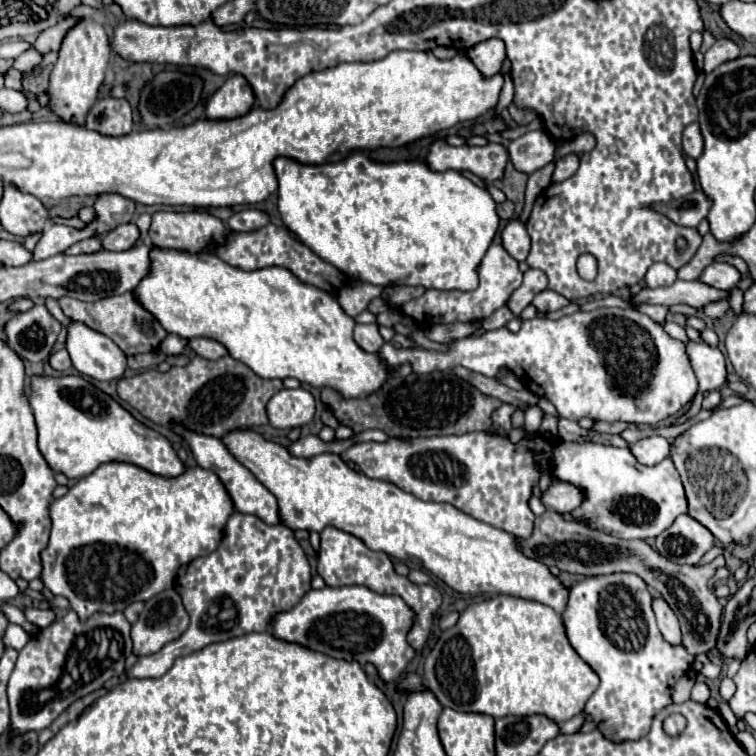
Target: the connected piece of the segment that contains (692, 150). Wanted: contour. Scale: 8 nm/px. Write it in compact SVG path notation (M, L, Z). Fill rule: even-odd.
M690 123L686 129L684 129L684 135L682 135L682 147L684 147L684 153L698 159L702 155L702 147L704 147L704 141L702 141L702 135L700 135L700 129L698 129L698 123Z

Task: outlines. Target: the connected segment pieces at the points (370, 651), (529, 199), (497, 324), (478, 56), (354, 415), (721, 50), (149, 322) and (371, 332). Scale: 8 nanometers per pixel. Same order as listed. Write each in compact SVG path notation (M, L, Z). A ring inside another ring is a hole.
M364 585L310 589L298 605L280 611L270 621L272 637L298 643L306 649L334 659L372 663L384 683L396 681L414 659L414 649L406 643L406 633L414 621L412 609L398 595L380 595Z
M555 162L548 164L548 167L542 167L542 169L534 171L534 173L530 175L528 187L526 187L526 201L524 201L524 209L522 209L522 215L524 215L524 217L520 217L522 223L528 221L526 215L532 213L532 205L534 205L536 197L540 195L540 191L546 189L546 187L552 183L552 169L554 169L554 167Z
M505 305L496 310L491 316L483 320L482 326L484 330L490 331L506 326L506 324L513 319L514 314Z
M500 39L478 43L472 49L468 49L468 57L484 77L494 77L496 73L500 73L502 61L506 59L504 43Z
M450 371L390 377L378 391L362 399L348 399L332 387L324 387L322 401L330 405L336 419L342 425L354 429L354 433L366 429L380 429L390 437L434 437L484 431L490 427L490 413L502 405L500 399L480 393L476 387Z
M718 39L704 55L704 73L712 73L716 67L720 67L724 61L734 61L740 55L740 49L730 39Z
M122 293L122 295L112 295L112 297L104 297L98 299L94 303L84 303L84 301L76 301L72 297L62 297L58 299L64 315L68 315L70 319L82 321L86 323L90 329L110 337L126 357L130 355L138 355L138 353L150 353L154 349L160 347L160 343L164 341L164 337L168 335L162 325L154 319L152 313L148 313L136 299L132 293Z
M376 323L356 325L356 329L354 329L354 341L356 341L364 351L368 351L368 353L376 353L376 351L384 345L384 339L382 339Z

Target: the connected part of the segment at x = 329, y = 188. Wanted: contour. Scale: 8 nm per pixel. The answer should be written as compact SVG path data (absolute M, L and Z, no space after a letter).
M356 151L350 153L346 159L338 161L338 163L324 163L324 165L302 165L296 163L292 159L276 159L274 161L274 169L278 175L278 211L280 217L284 221L284 225L294 231L298 235L298 239L310 247L320 259L324 259L326 263L334 265L338 271L342 271L348 279L358 281L358 283L372 283L372 285L422 285L426 289L442 289L442 291L474 291L478 287L478 267L480 261L484 259L484 253L488 251L488 245L492 243L498 225L500 225L500 217L496 213L496 203L492 199L492 195L482 189L476 187L470 179L462 177L456 171L430 171L430 167L422 161L402 161L402 163L374 163L370 159L364 157L364 153Z

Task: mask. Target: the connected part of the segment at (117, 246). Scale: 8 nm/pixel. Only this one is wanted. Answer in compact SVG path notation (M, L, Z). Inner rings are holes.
M126 223L126 225L118 225L116 229L108 231L100 241L106 251L126 251L134 245L138 235L140 235L138 227L134 223Z

